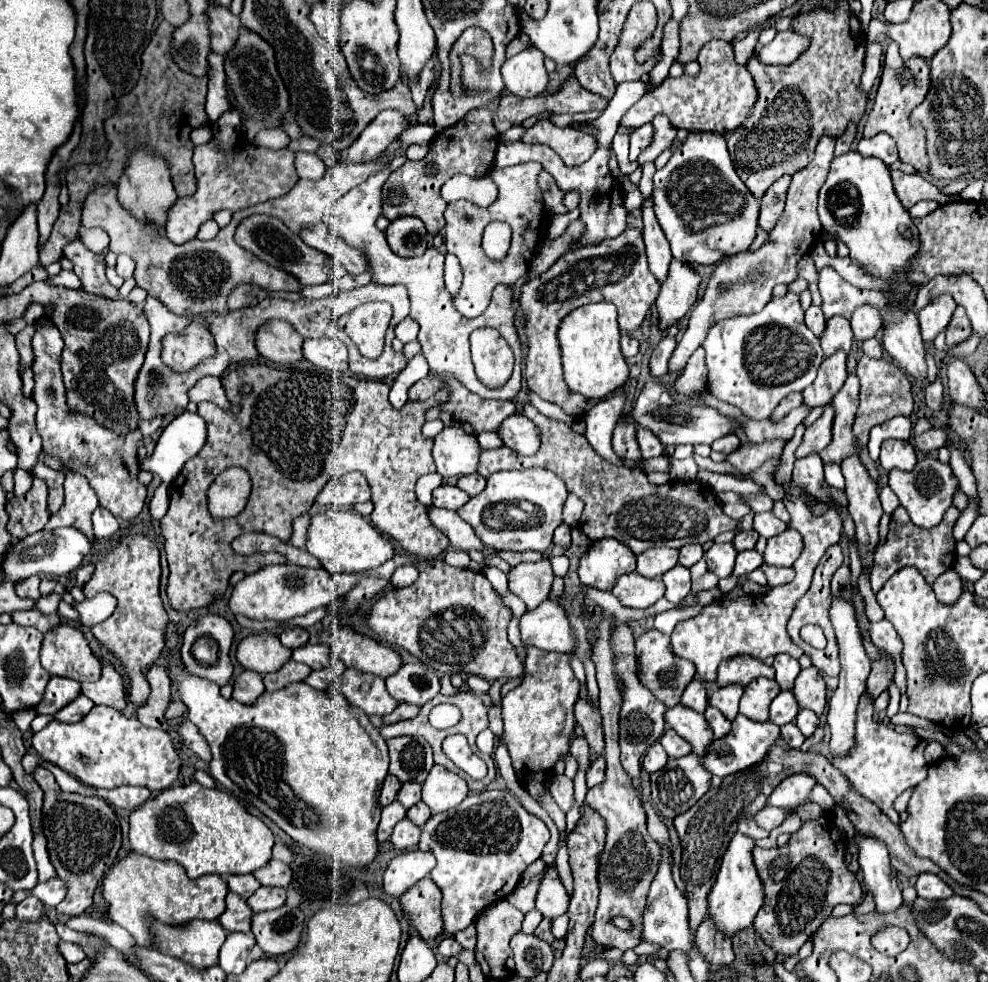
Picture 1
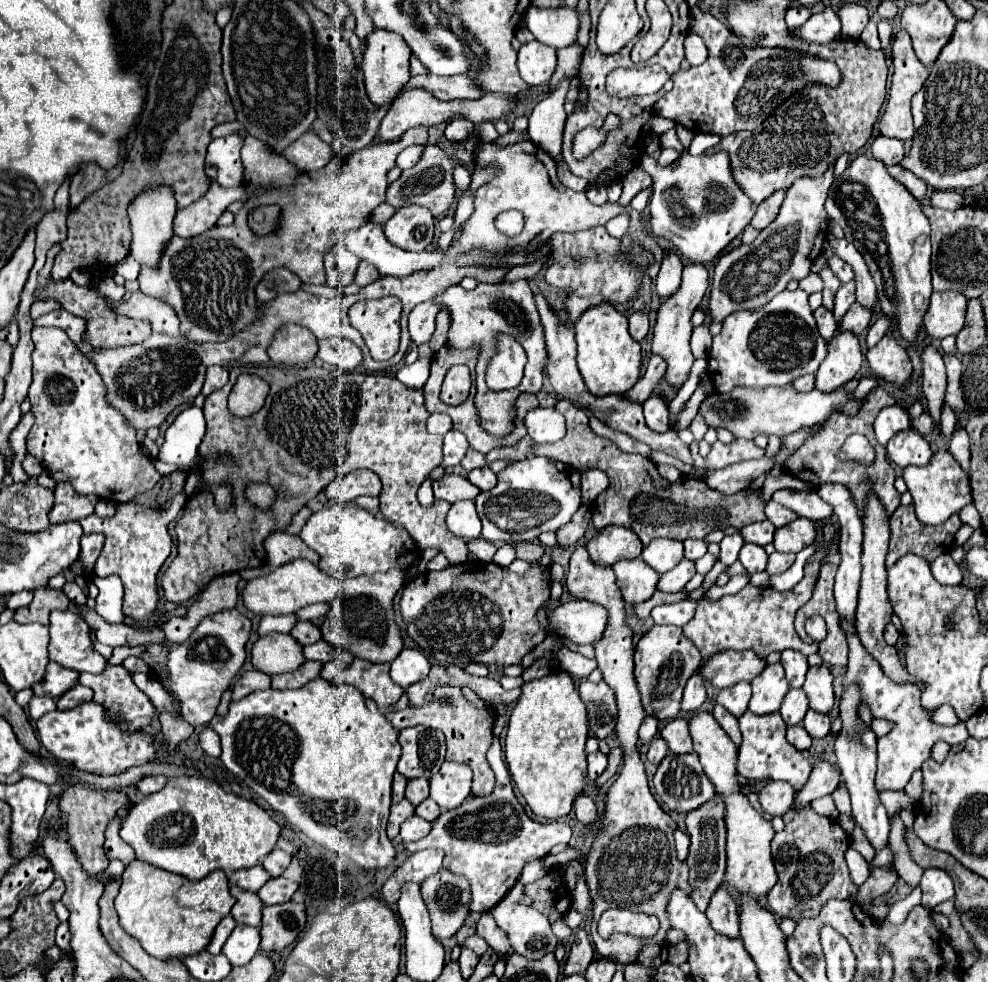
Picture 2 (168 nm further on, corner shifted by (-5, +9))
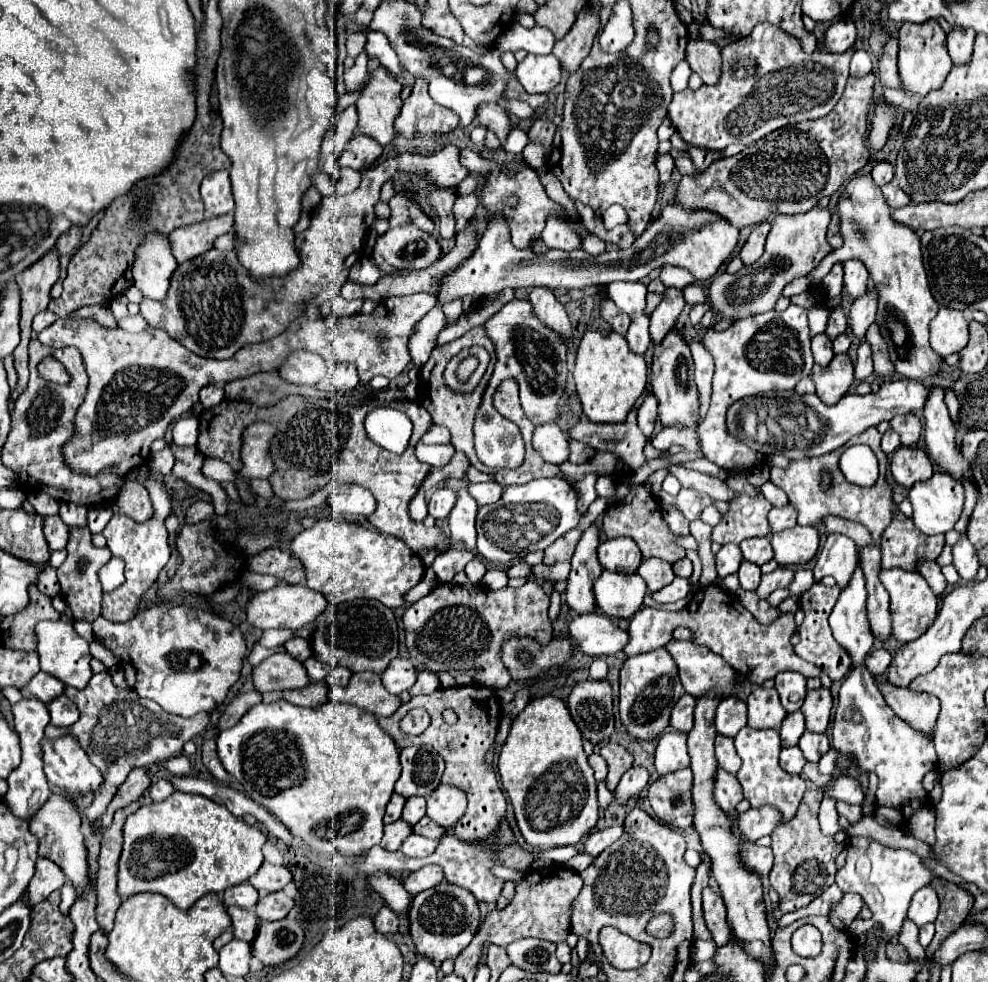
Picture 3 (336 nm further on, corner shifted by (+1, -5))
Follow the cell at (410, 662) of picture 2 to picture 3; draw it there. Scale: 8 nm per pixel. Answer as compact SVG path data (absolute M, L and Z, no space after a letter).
M395 658L387 666L387 670L381 674L381 678L383 678L383 686L387 688L387 692L397 696L401 692L411 690L411 686L417 682L417 670L407 658Z

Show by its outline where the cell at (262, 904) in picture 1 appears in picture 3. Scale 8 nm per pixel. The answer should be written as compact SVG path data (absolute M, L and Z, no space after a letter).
M273 892L273 894L267 894L267 896L259 898L259 902L255 906L255 912L257 912L257 916L261 912L259 920L281 920L283 916L287 916L287 912L291 908L293 908L291 898L287 898L283 892Z

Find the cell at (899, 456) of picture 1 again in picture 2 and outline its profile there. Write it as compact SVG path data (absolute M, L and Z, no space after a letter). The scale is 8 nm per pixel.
M913 428L903 430L899 434L895 434L889 444L887 444L887 456L899 466L899 468L907 468L907 466L925 466L929 464L933 450L929 446L929 442L915 432Z

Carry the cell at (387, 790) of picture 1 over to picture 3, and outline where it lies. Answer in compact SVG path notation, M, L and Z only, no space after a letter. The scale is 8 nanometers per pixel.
M393 794L389 804L387 804L387 812L385 812L385 824L391 824L395 820L401 818L401 810L403 810L403 804L405 804L405 798L401 794Z

